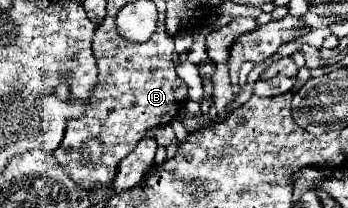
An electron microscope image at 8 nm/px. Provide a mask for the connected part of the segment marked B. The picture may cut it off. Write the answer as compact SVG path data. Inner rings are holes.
M113 19L99 21L93 39L99 81L95 85L95 93L91 95L91 109L85 113L85 117L69 121L65 137L55 151L55 157L63 171L67 171L67 175L81 189L91 191L111 185L117 163L135 149L135 145L145 137L145 133L179 117L181 107L187 99L187 83L181 81L175 73L173 51L173 39L167 37L163 25L159 25L155 35L143 45L127 45L119 37ZM89 137L99 137L105 145L105 153L97 165L83 165L77 157L81 143Z

